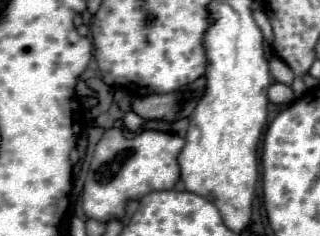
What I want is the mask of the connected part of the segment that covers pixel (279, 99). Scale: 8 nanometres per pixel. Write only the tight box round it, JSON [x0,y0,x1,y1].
[269,81,295,103]

